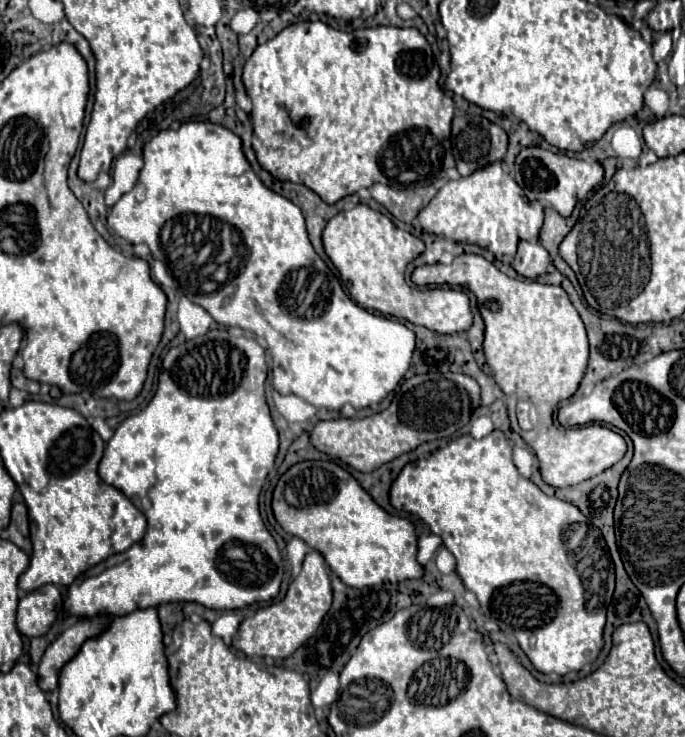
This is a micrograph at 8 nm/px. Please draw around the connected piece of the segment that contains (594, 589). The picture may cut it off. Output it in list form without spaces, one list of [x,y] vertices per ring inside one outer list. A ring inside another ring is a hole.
[[[495,430],[483,440],[461,436],[431,458],[407,464],[393,482],[389,498],[393,508],[419,516],[433,534],[441,536],[457,560],[457,574],[463,584],[479,598],[483,614],[493,616],[501,630],[511,628],[517,634],[519,646],[539,672],[567,674],[599,656],[607,606],[615,590],[615,568],[603,534],[577,506],[543,494],[517,472],[513,450],[503,432]]]

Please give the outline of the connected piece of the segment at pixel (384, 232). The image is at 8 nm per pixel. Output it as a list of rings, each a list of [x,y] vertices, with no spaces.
[[[365,204],[339,212],[323,230],[323,246],[331,262],[337,266],[349,294],[363,308],[409,320],[411,324],[425,326],[437,334],[455,334],[471,328],[473,312],[465,292],[441,288],[419,290],[405,282],[407,264],[425,250],[425,244],[397,228],[385,214],[375,212]]]

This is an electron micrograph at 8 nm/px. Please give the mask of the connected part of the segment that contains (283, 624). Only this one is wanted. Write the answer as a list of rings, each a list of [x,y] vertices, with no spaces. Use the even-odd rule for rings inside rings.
[[[309,552],[299,576],[291,582],[285,598],[281,602],[273,602],[257,610],[255,616],[245,618],[241,622],[239,632],[235,634],[233,646],[243,650],[247,656],[287,658],[317,632],[323,616],[331,608],[331,602],[333,602],[333,588],[325,558],[321,552]]]

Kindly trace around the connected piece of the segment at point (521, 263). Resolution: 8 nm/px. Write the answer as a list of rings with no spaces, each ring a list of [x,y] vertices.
[[[521,240],[519,248],[517,248],[517,256],[513,260],[513,268],[517,270],[517,274],[521,274],[525,278],[537,278],[547,272],[549,264],[551,264],[551,260],[549,260],[549,254],[543,248],[543,244]]]

